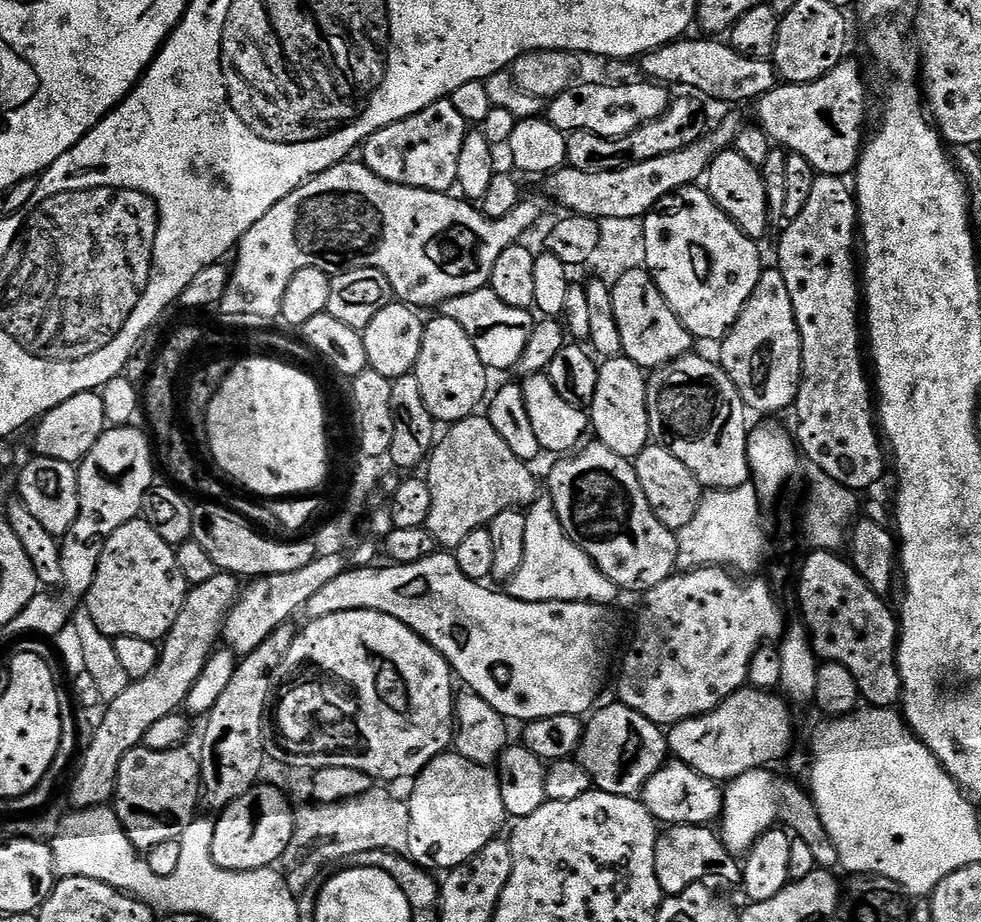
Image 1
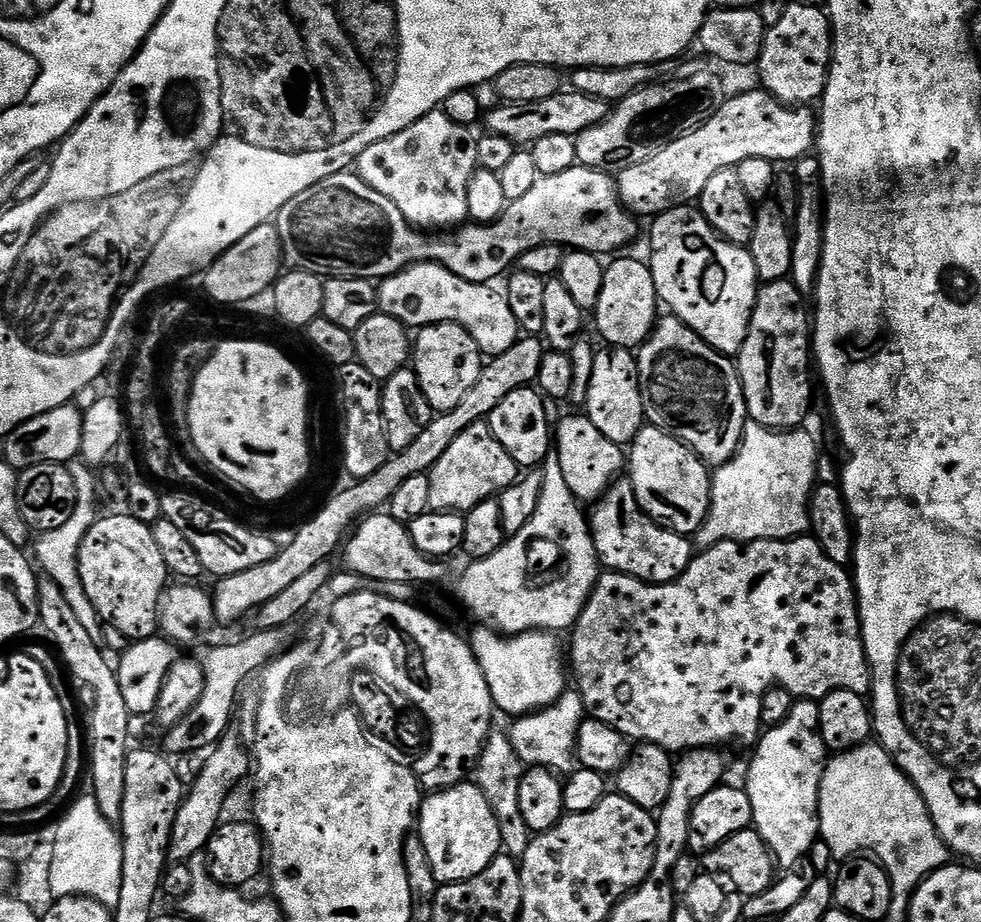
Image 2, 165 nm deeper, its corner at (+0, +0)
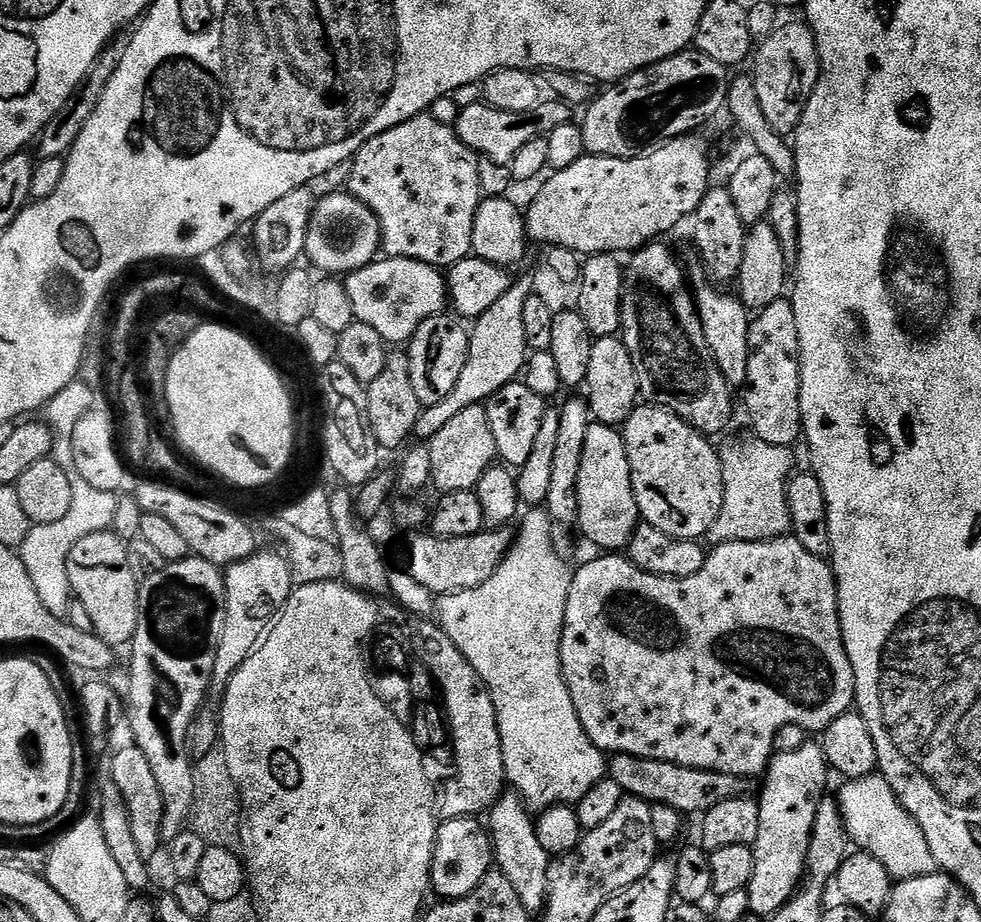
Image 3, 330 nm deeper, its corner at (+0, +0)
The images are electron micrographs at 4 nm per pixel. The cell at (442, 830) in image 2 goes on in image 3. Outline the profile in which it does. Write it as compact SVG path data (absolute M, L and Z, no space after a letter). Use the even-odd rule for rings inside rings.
M463 816L453 820L445 820L436 830L436 849L432 855L432 882L437 897L444 900L457 900L482 882L493 867L492 838L488 829L479 819Z

